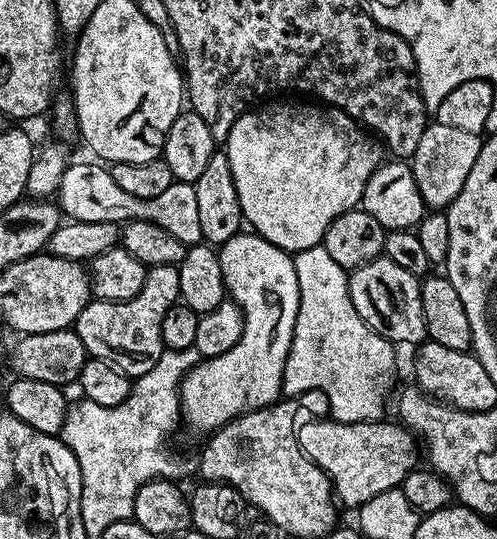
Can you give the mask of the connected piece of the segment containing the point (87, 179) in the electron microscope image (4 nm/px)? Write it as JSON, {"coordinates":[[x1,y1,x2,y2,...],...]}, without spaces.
{"coordinates":[[90,161,68,164,59,185,56,201,70,221,112,223,116,226,127,221,147,221,156,223,156,227,168,231,168,235,175,236,188,247,202,241,200,211,196,207,196,191,191,182,174,180,172,187,167,187,160,195,152,199,136,199,136,195,128,195,128,191,117,185,105,164]]}

